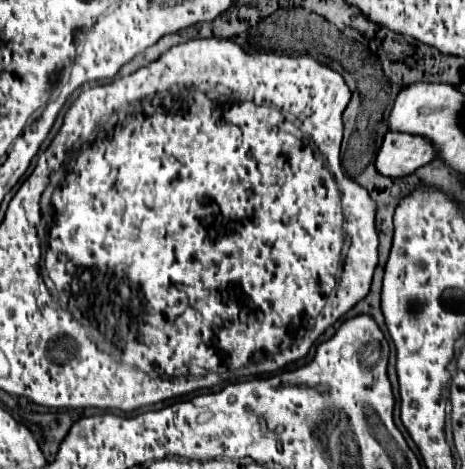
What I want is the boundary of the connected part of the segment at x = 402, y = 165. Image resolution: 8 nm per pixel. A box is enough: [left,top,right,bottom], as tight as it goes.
[377,131,437,177]

